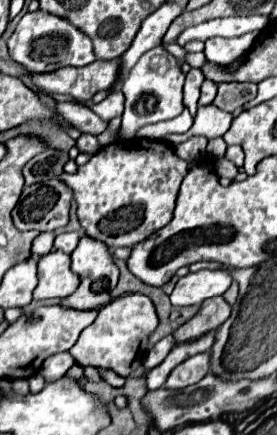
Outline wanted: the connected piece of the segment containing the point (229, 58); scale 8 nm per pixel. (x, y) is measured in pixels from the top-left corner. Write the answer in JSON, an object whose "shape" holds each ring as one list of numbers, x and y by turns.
{"shape":[[254,31,234,38,214,37,204,44,204,56,208,62,228,66,251,50,259,35]]}

